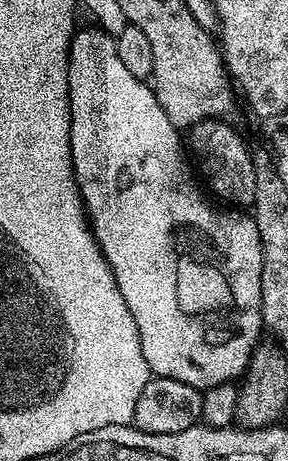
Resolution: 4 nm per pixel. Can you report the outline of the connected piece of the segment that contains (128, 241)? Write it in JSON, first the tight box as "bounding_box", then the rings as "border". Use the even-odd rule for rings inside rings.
{"bounding_box":[68,27,262,391],"border":[[[91,27],[92,29],[84,29],[75,34],[72,39],[72,46],[68,52],[68,98],[70,99],[70,155],[72,156],[72,166],[74,167],[74,175],[76,182],[80,188],[80,197],[84,200],[84,207],[89,225],[92,227],[92,233],[96,236],[98,247],[102,251],[102,255],[106,259],[108,266],[112,268],[114,279],[118,283],[118,291],[122,291],[122,299],[126,299],[126,307],[130,307],[130,315],[134,315],[134,323],[138,327],[138,335],[142,343],[142,355],[146,355],[146,363],[148,364],[149,374],[157,377],[165,377],[166,379],[178,379],[178,383],[190,383],[190,387],[201,391],[210,387],[218,387],[227,381],[235,382],[237,379],[243,378],[244,371],[248,367],[248,360],[252,357],[252,352],[256,350],[258,342],[261,340],[262,322],[260,320],[260,276],[262,275],[262,247],[258,239],[258,227],[252,221],[251,216],[244,211],[233,211],[228,207],[220,207],[224,209],[211,209],[204,202],[204,197],[200,194],[201,186],[195,185],[192,182],[192,173],[188,170],[189,158],[186,156],[185,146],[182,144],[181,130],[177,129],[174,123],[170,123],[170,119],[166,119],[166,111],[162,107],[162,103],[158,103],[156,91],[152,88],[148,81],[140,81],[134,75],[130,75],[130,71],[123,65],[122,59],[118,59],[118,47],[116,46],[116,38],[111,33],[104,32],[99,27]]]}

